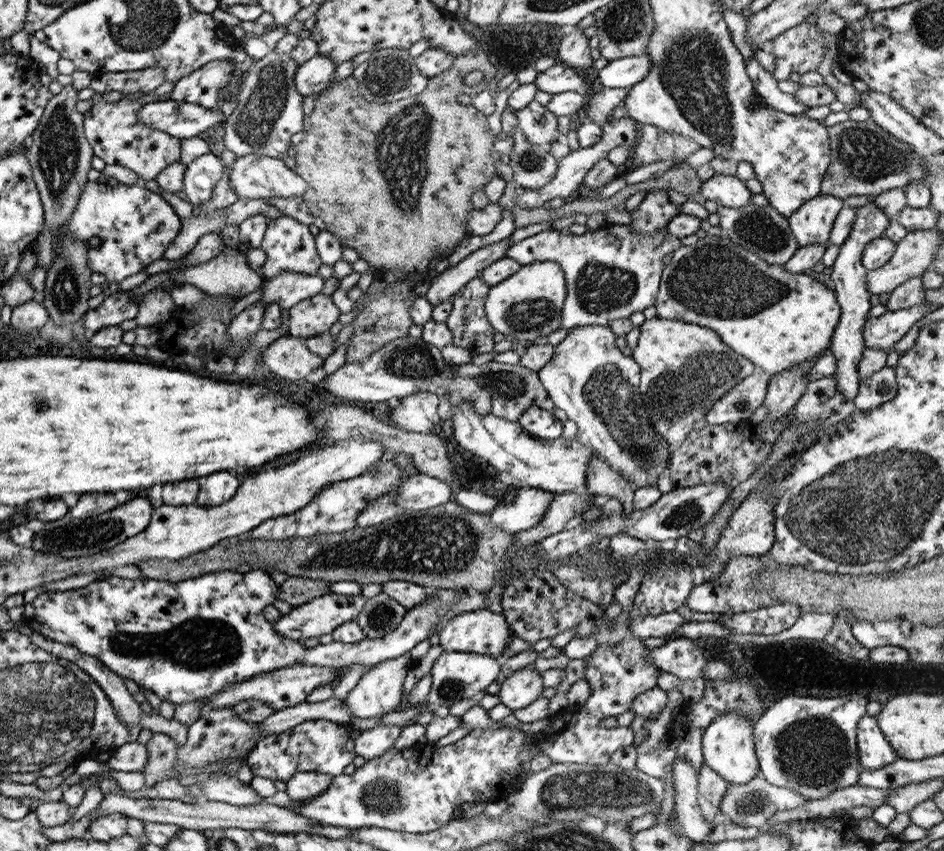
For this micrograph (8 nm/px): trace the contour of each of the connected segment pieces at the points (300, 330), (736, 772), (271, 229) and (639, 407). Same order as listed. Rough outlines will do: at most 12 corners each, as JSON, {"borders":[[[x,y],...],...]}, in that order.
{"borders":[[[323,293],[297,302],[286,332],[302,340],[327,331],[340,314]],[[737,711],[703,730],[702,757],[727,784],[759,771],[753,720]],[[283,214],[266,224],[258,248],[263,281],[282,272],[315,276],[314,236]],[[569,329],[536,373],[576,436],[635,489],[669,476],[639,366]]]}

